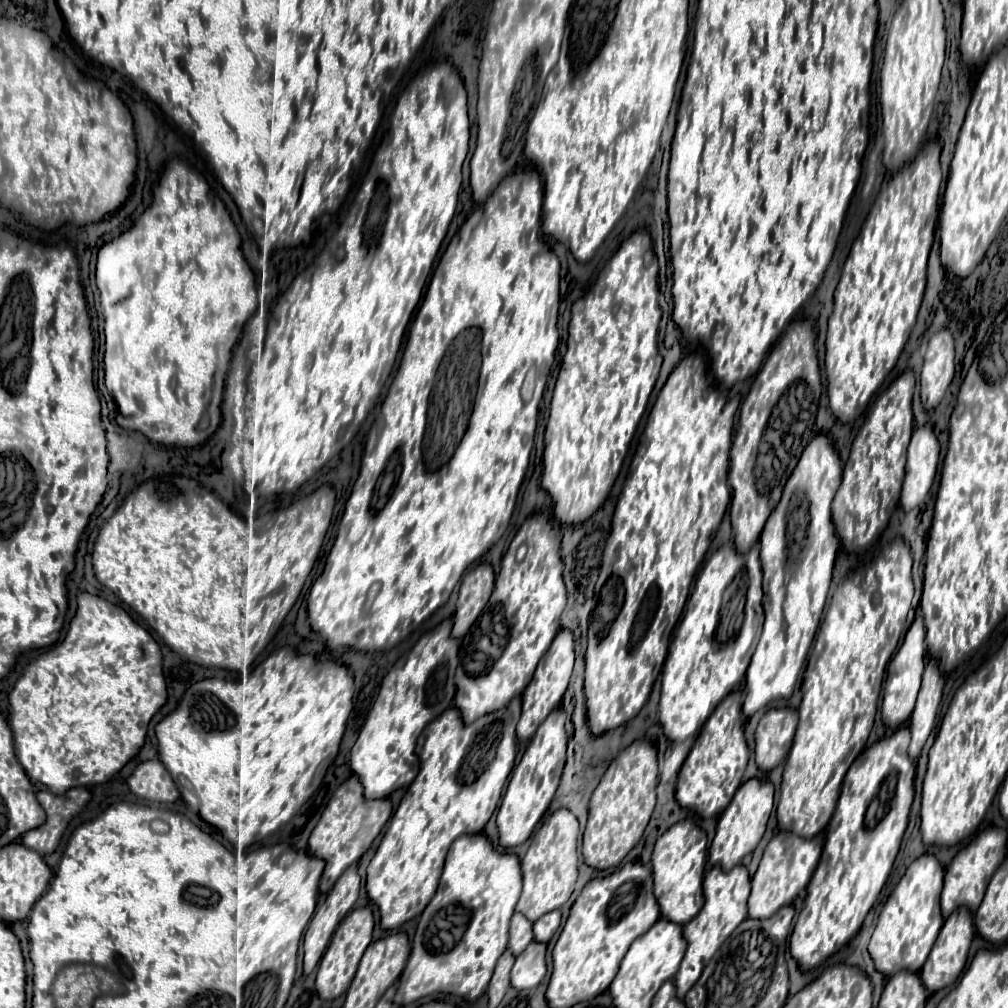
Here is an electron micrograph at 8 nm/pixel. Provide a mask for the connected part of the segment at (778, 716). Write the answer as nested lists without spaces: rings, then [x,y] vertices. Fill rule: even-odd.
[[[792,708],[770,710],[760,720],[756,730],[756,764],[762,772],[770,772],[786,760],[796,724],[798,712]]]

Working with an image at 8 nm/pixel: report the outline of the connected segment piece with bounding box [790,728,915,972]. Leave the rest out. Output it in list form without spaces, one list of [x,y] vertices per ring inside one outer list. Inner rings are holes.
[[[900,728],[900,730],[892,732],[890,736],[886,736],[886,738],[878,740],[876,744],[872,744],[870,748],[866,748],[866,750],[864,750],[864,752],[862,752],[862,754],[860,754],[860,756],[856,758],[856,762],[854,762],[854,764],[850,766],[850,770],[848,770],[848,774],[846,774],[846,778],[844,778],[844,784],[842,784],[842,794],[840,794],[840,800],[838,800],[838,806],[836,806],[836,812],[834,812],[834,816],[832,816],[832,820],[830,820],[830,824],[828,824],[828,828],[826,828],[826,844],[824,844],[824,852],[822,852],[822,858],[820,858],[820,864],[818,864],[818,868],[816,868],[816,872],[814,872],[814,876],[812,876],[810,884],[808,884],[808,894],[806,894],[806,902],[804,902],[804,908],[802,908],[802,912],[800,912],[800,916],[798,916],[798,922],[796,922],[796,926],[794,926],[794,932],[792,932],[792,938],[790,938],[790,952],[792,952],[792,956],[794,956],[794,958],[796,958],[796,962],[798,962],[798,966],[800,966],[800,968],[802,968],[804,972],[808,972],[808,970],[812,970],[812,968],[818,968],[818,966],[820,966],[820,964],[822,964],[822,962],[824,962],[824,960],[826,960],[828,956],[832,956],[832,954],[834,954],[834,952],[836,952],[838,948],[846,946],[846,944],[848,944],[848,942],[850,942],[850,940],[852,940],[852,938],[854,938],[854,936],[858,934],[858,930],[860,930],[860,926],[862,926],[862,922],[864,922],[866,914],[868,914],[868,912],[870,912],[870,908],[874,906],[874,902],[876,902],[876,898],[878,898],[880,890],[884,888],[884,884],[886,884],[886,880],[888,880],[888,876],[890,876],[890,870],[892,870],[892,864],[894,864],[894,860],[896,860],[896,854],[898,854],[898,850],[900,850],[900,842],[902,842],[902,836],[904,836],[904,830],[906,830],[906,826],[908,826],[908,814],[910,814],[910,809],[914,800],[915,771],[914,771],[914,764],[912,764],[912,762],[910,762],[910,758],[908,758],[908,744],[910,744],[910,732],[908,732],[908,728]],[[892,782],[894,782],[894,792],[892,792],[892,794],[888,794],[888,790],[886,790],[886,796],[884,796],[884,794],[880,796],[880,790],[882,790],[882,788],[884,788],[886,784],[892,784]],[[878,796],[880,796],[880,798],[886,798],[886,800],[890,798],[890,808],[888,808],[888,814],[886,814],[886,816],[884,816],[884,818],[882,818],[882,820],[880,820],[880,822],[878,822],[878,824],[876,824],[874,828],[866,828],[866,826],[864,826],[864,816],[866,816],[866,810],[868,810],[870,802],[872,802],[874,798],[878,798]]]

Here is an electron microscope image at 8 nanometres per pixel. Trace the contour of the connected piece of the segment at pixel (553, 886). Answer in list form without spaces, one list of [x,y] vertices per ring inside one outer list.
[[[568,810],[554,812],[542,828],[536,832],[526,856],[522,858],[522,876],[524,876],[524,890],[516,912],[524,914],[530,922],[536,922],[546,912],[558,910],[574,892],[574,884],[578,878],[578,856],[576,856],[576,834],[578,834],[578,820]]]

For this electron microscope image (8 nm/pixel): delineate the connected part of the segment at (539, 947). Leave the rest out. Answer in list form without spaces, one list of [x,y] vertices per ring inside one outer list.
[[[530,942],[528,948],[516,958],[512,968],[512,986],[516,990],[536,988],[546,976],[546,944]]]

